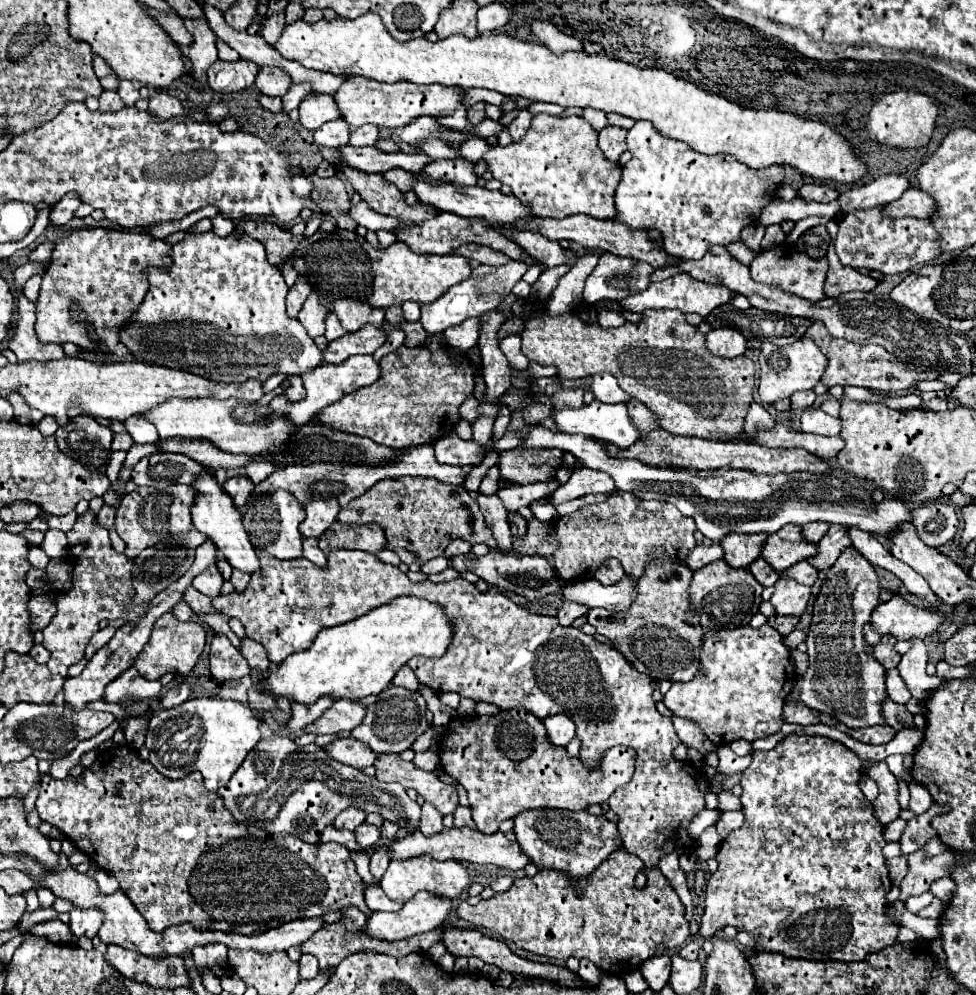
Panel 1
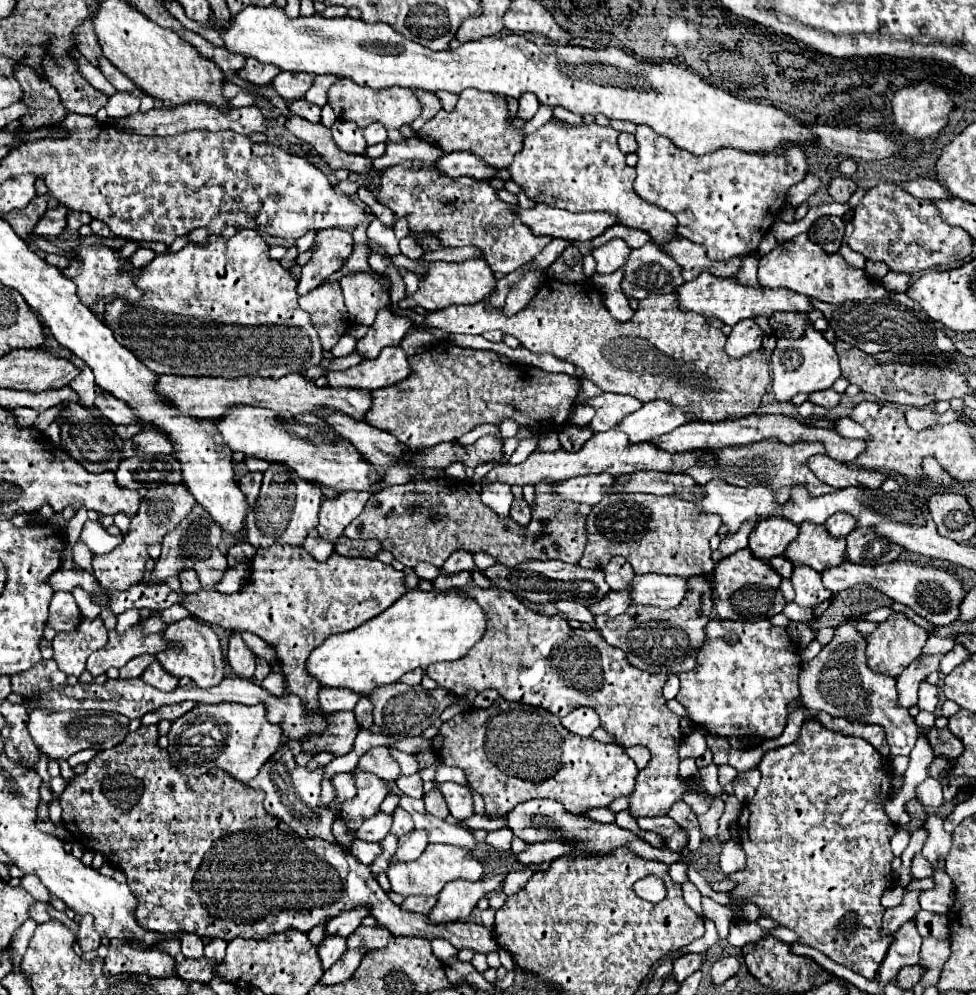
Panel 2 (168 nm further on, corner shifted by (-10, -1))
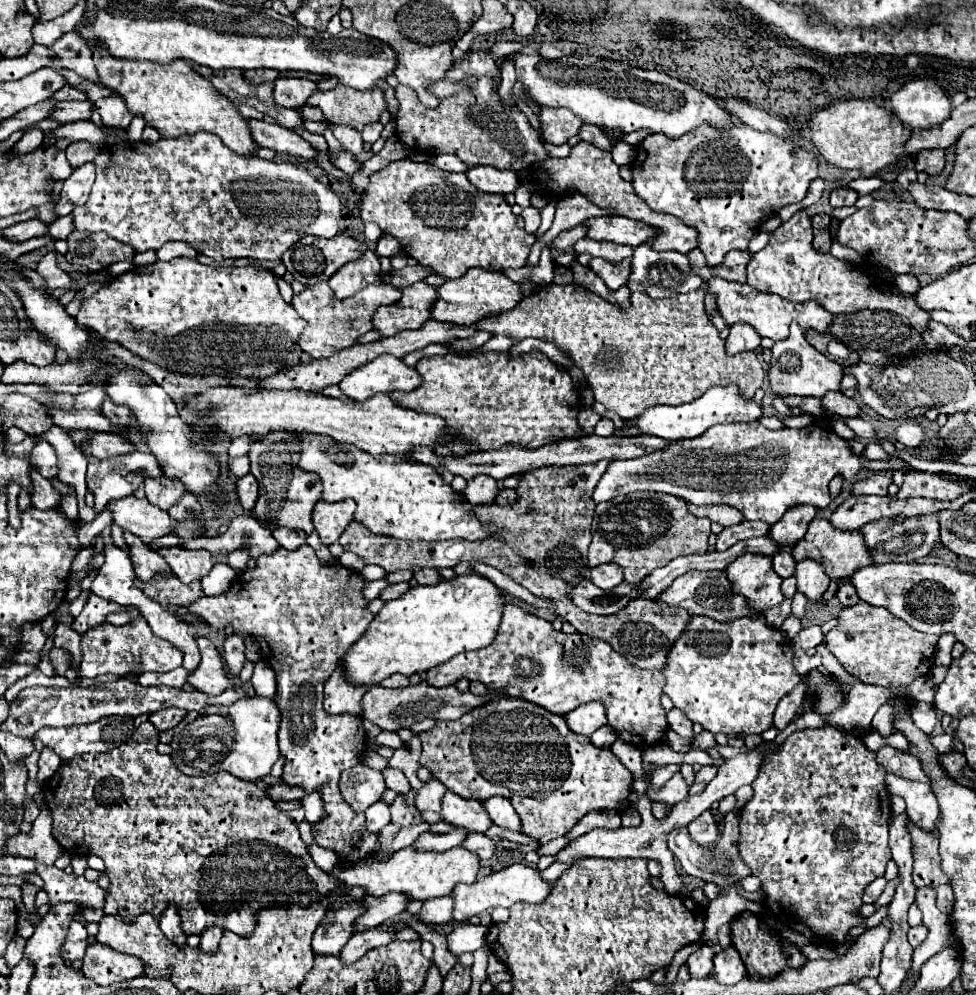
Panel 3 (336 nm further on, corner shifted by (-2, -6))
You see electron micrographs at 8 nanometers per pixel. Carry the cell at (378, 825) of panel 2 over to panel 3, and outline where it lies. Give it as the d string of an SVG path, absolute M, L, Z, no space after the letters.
M376 801L366 809L366 827L372 831L380 831L390 823L390 809L384 801Z

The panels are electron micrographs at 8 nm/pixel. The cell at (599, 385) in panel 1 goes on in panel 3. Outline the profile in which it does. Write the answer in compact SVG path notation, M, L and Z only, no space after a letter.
M530 351L512 357L510 353L474 353L474 355L436 355L418 361L416 371L422 375L424 383L410 393L390 393L398 405L418 411L434 413L450 421L450 429L462 429L470 437L478 437L478 445L484 451L500 449L502 445L516 445L522 449L538 449L562 439L578 439L586 433L580 429L576 417L580 411L580 395L574 389L572 377L566 369L552 363L542 351Z

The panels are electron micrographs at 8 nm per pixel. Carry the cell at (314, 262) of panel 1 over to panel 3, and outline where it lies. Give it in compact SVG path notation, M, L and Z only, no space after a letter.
M468 269L466 275L462 275L456 281L446 281L442 287L438 287L438 301L434 303L432 319L438 321L450 321L456 325L474 325L490 315L500 315L510 309L514 309L522 301L520 285L510 281L502 271L486 271L486 269Z

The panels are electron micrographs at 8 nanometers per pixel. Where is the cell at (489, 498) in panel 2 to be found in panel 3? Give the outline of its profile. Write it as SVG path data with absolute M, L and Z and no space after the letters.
M476 475L476 477L468 479L468 485L464 489L464 497L472 505L490 505L490 503L494 503L496 493L498 493L496 481L492 477L486 477L486 475Z

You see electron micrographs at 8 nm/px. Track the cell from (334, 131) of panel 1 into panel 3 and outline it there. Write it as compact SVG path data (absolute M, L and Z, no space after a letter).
M330 125L334 137L340 141L342 149L354 153L354 155L360 155L362 153L362 135L360 131L352 129L352 127L346 127L346 125Z

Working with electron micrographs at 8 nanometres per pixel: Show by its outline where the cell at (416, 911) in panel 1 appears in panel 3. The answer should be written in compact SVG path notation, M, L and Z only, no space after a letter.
M514 863L498 873L492 873L488 877L478 879L472 885L456 885L452 891L454 897L454 921L456 923L468 923L472 915L484 915L494 907L512 907L518 901L524 903L542 903L548 895L550 889L554 887L552 881L546 881L540 877L538 869L524 865L524 863Z

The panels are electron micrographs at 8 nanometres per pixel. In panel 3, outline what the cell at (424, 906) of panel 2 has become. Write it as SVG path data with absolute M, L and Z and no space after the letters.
M436 897L430 901L424 901L422 911L420 911L420 919L428 925L444 925L444 923L452 923L452 909L454 909L454 901L452 897Z

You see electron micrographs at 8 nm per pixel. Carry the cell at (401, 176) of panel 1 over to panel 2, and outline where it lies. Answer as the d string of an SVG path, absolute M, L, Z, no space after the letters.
M402 162L382 172L378 202L388 206L396 216L408 216L410 230L416 234L432 232L444 246L480 248L490 268L502 274L518 270L552 242L550 236L534 236L512 212L514 208L504 204L486 180L438 176L438 172L426 172L426 168L406 168L406 162Z

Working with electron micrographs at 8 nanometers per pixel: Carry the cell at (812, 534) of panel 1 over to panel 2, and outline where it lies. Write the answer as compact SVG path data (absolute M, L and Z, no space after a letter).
M840 512L840 514L830 516L824 522L824 526L826 526L826 530L828 530L830 536L834 536L834 538L846 538L854 530L854 518L846 516L844 512Z

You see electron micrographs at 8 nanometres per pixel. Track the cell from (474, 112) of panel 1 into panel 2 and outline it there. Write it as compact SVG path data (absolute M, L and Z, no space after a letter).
M464 90L460 94L458 106L454 112L440 110L432 120L428 120L422 130L418 132L418 138L442 148L444 152L454 150L466 150L474 156L482 158L494 168L508 168L514 152L522 148L522 132L520 128L508 126L508 102L506 98L490 92L476 92L476 90Z

